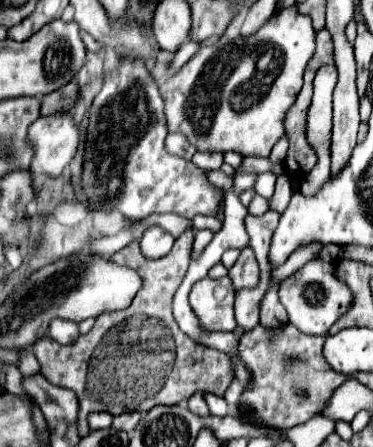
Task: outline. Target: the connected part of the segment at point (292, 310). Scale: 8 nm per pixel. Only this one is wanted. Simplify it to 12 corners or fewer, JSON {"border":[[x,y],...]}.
{"border":[[312,259],[280,283],[302,333],[324,337],[352,293]]}

